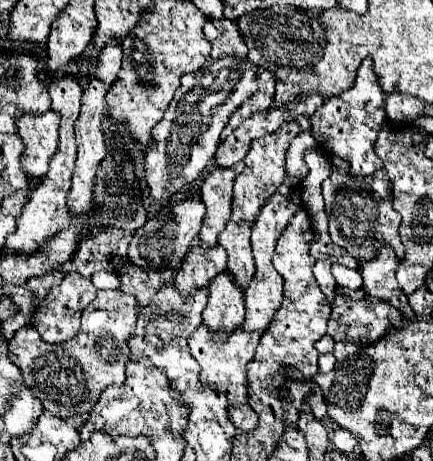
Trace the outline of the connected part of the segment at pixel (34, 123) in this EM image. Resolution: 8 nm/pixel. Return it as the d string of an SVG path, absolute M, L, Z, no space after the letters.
M49 110L39 116L21 114L17 118L17 134L25 142L21 166L27 176L43 178L47 174L49 160L59 148L59 120L61 116L55 110Z

